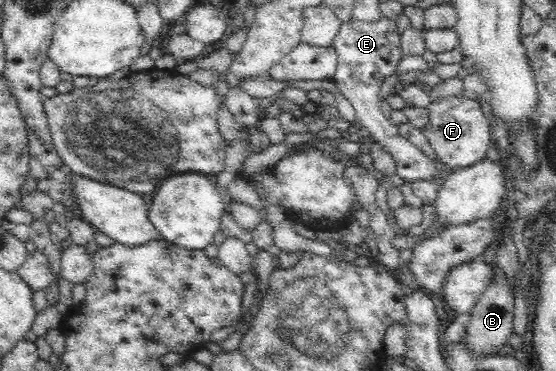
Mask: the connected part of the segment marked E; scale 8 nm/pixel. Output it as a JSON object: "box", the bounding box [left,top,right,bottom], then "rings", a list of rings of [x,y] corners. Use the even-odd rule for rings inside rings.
{"box":[330,16,438,184],"rings":[[[382,16],[377,22],[356,21],[353,18],[350,22],[342,23],[332,45],[338,55],[338,63],[336,72],[330,79],[357,111],[357,124],[364,126],[373,135],[374,142],[391,156],[395,164],[395,175],[410,184],[417,180],[430,181],[438,173],[431,158],[401,136],[396,125],[385,119],[382,112],[380,90],[385,78],[392,76],[395,66],[401,60],[399,42],[401,38],[396,31],[395,21],[391,18]]]}

